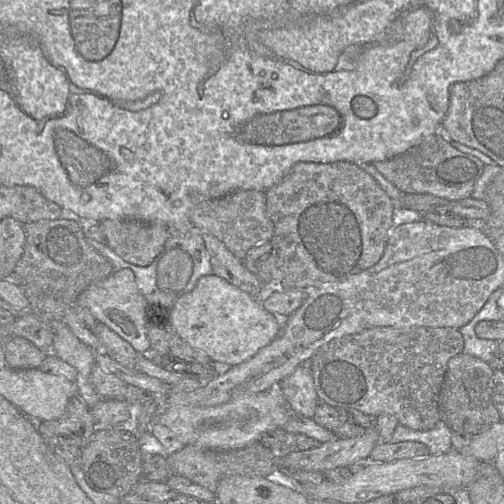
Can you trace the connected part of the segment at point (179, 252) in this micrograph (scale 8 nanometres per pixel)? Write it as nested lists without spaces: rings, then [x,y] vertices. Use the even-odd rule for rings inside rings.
[[[194,227],[185,234],[172,234],[165,242],[163,250],[148,266],[137,266],[122,259],[106,243],[93,242],[91,245],[113,266],[114,271],[129,269],[133,272],[136,285],[149,304],[163,306],[170,310],[177,300],[191,292],[202,276],[213,274],[210,255],[207,252],[202,233]]]

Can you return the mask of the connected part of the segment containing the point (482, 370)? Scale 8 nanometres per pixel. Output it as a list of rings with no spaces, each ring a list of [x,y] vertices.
[[[460,353],[449,360],[439,395],[439,410],[441,420],[452,431],[476,436],[501,421],[493,403],[493,371],[489,363],[469,354]]]

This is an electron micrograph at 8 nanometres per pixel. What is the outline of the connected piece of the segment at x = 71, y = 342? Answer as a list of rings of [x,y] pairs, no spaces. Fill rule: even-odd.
[[[64,320],[51,321],[51,328],[52,352],[76,369],[77,394],[92,408],[101,400],[90,383],[90,374],[95,364],[95,350],[80,341]]]

